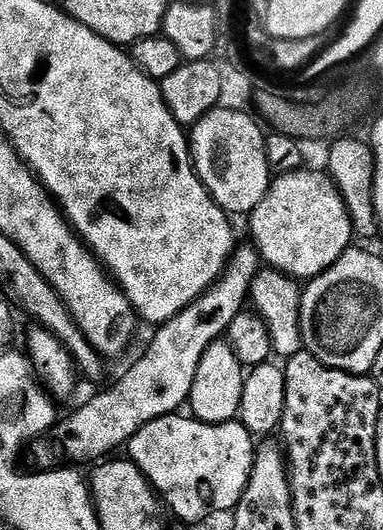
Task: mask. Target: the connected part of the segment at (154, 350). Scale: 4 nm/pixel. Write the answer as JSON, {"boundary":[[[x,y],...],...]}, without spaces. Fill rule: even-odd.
{"boundary":[[[240,245],[231,255],[227,269],[203,297],[156,329],[159,331],[152,336],[139,362],[128,368],[127,375],[108,394],[89,399],[72,418],[64,422],[62,419],[54,427],[55,438],[40,436],[26,447],[25,458],[27,454],[27,462],[31,465],[28,467],[39,472],[53,470],[62,463],[59,462],[62,458],[98,463],[114,455],[111,453],[118,446],[119,449],[126,447],[130,438],[143,425],[166,414],[182,411],[188,405],[193,380],[197,376],[197,364],[201,364],[205,348],[220,341],[226,335],[229,324],[233,324],[236,316],[244,313],[251,285],[261,269],[259,251],[254,245],[246,245]]]}

